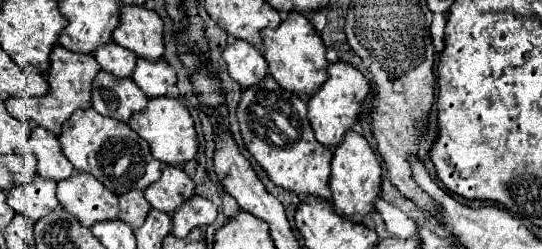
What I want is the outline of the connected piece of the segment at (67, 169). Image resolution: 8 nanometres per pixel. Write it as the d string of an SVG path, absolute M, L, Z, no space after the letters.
M33 128L29 146L37 156L39 176L55 182L61 182L73 176L73 164L65 158L57 136L51 136L51 132L47 132L45 128Z

